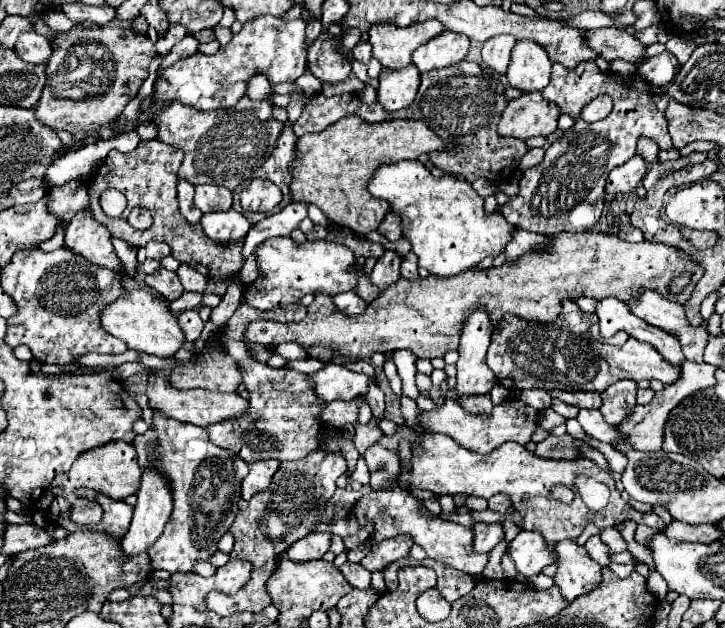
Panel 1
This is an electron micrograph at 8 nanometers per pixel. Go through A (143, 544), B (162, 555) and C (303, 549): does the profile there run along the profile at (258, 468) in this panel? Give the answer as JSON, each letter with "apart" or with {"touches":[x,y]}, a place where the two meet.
{"A":"apart","B":{"touches":[242,481]},"C":"apart"}

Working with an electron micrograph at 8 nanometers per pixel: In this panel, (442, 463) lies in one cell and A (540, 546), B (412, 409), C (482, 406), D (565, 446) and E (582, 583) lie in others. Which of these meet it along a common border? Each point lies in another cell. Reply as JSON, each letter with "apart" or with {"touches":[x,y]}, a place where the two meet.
{"A":{"touches":[538,531]},"B":{"touches":[413,430]},"C":"apart","D":{"touches":[554,458]},"E":{"touches":[565,539]}}

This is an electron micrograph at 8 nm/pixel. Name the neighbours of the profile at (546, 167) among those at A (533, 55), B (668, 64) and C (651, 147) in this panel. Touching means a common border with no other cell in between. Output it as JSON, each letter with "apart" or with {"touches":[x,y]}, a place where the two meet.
{"A":{"touches":[549,77]},"B":{"touches":[643,78]},"C":{"touches":[649,138]}}

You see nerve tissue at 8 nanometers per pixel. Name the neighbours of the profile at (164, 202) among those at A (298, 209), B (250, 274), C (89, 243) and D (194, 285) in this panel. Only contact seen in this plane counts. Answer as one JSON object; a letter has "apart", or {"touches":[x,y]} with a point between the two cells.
{"A":{"touches":[243,249]},"B":{"touches":[241,267]},"C":{"touches":[102,224]},"D":{"touches":[195,270]}}

